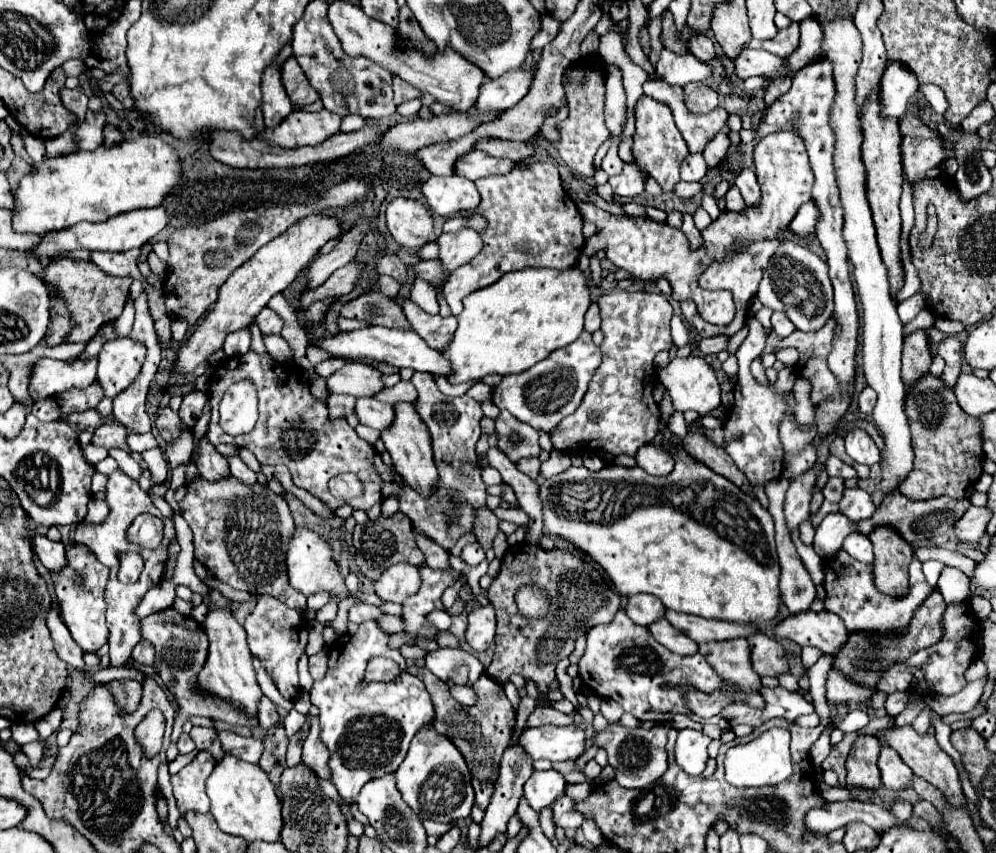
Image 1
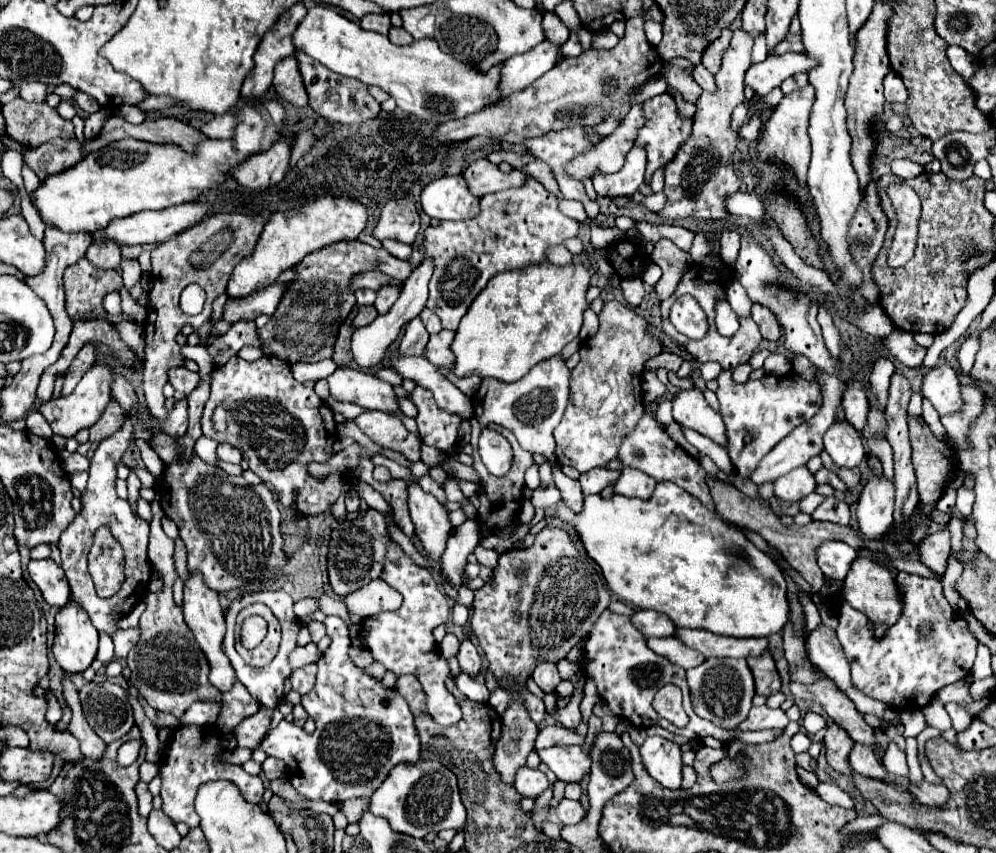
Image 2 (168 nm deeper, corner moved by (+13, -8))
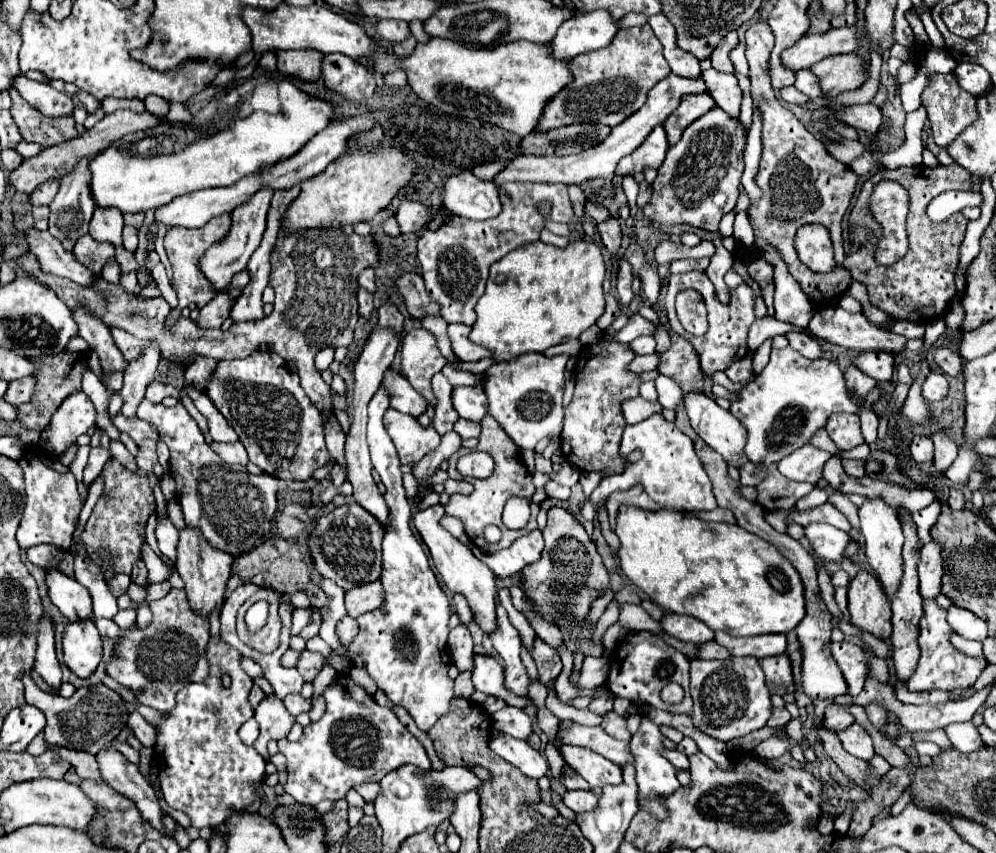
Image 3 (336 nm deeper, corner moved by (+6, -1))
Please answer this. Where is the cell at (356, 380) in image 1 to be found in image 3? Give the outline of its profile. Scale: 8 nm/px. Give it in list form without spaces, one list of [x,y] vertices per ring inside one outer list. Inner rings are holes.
[[[389,370],[383,378],[383,384],[389,384],[391,394],[391,406],[403,414],[409,414],[413,418],[419,418],[427,410],[427,400],[415,392],[415,388],[405,380],[405,376]]]

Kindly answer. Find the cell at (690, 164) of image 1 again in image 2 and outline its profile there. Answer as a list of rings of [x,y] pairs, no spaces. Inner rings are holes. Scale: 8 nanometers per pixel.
[[[656,193],[646,195],[646,197],[642,199],[642,205],[646,205],[646,207],[652,209],[652,211],[662,211],[664,205],[666,205],[666,195],[656,195]]]

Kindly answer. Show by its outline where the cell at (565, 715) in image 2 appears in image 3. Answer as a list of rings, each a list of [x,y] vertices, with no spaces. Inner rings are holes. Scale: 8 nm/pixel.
[[[473,656],[475,658],[475,670],[473,670],[473,686],[493,698],[503,700],[507,706],[515,708],[525,708],[529,704],[527,698],[513,696],[505,684],[503,684],[503,672],[497,672],[499,662],[491,656]]]

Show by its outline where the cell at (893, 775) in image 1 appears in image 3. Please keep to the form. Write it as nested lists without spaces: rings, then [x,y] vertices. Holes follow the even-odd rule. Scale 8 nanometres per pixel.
[[[853,722],[851,726],[839,730],[837,736],[839,736],[843,748],[849,754],[853,754],[853,756],[857,756],[861,760],[871,760],[875,756],[875,750],[873,750],[873,744],[871,744],[871,736],[865,732],[865,728],[861,724]]]

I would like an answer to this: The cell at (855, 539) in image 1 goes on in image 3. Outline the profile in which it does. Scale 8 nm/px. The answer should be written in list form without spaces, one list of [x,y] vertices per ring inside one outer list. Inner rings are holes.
[[[813,522],[813,524],[805,526],[803,536],[809,540],[811,548],[827,562],[831,562],[831,560],[841,562],[845,546],[849,544],[847,532],[841,532],[839,528],[835,528],[831,524],[823,524],[823,522]]]

